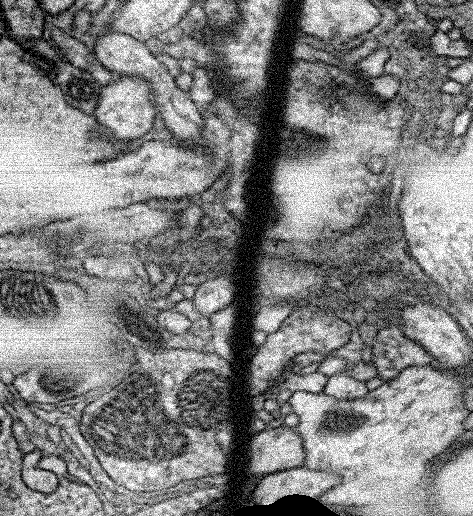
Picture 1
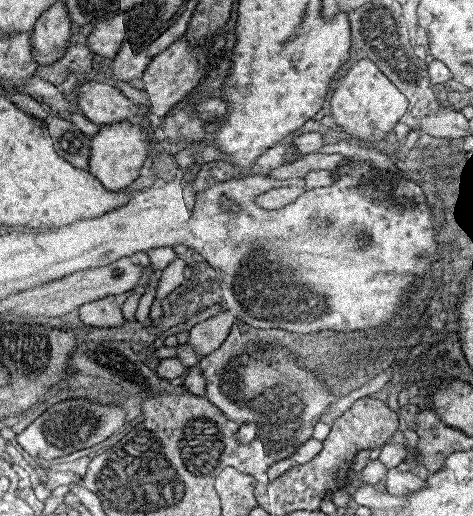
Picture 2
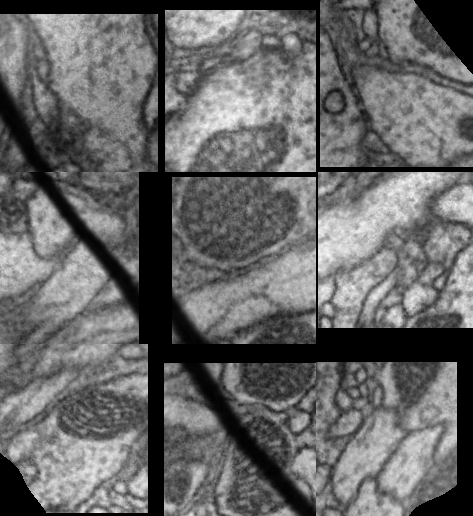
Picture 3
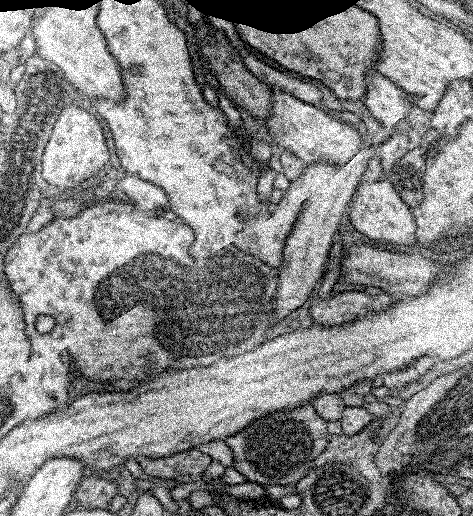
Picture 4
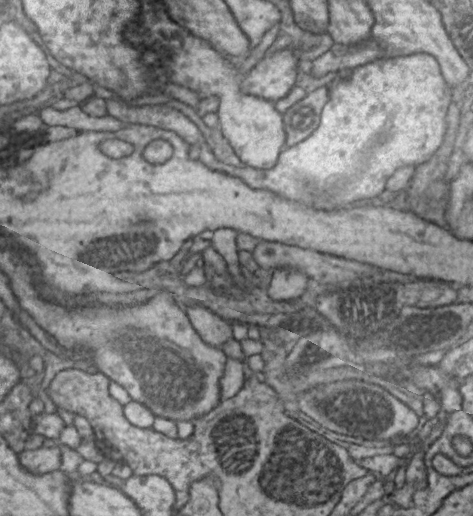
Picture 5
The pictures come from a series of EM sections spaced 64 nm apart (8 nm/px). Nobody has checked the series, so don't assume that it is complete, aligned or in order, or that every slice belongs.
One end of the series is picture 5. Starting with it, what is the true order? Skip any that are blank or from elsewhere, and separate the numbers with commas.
5, 2, 1, 3, 4

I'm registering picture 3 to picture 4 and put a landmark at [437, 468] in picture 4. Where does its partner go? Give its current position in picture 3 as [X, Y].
[208, 466]

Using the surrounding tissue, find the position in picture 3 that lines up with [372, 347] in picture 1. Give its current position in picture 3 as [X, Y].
[419, 254]

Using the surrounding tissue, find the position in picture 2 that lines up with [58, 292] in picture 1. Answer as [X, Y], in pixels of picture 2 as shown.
[57, 347]

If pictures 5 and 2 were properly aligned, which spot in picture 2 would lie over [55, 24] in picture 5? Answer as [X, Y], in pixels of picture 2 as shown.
[319, 72]

